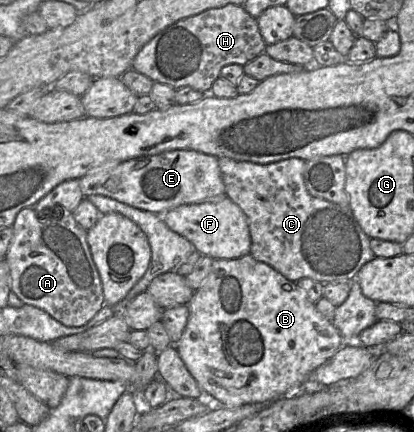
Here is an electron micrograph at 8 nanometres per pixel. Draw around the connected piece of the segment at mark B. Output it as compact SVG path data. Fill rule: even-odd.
M249 254L236 259L214 260L208 277L201 287L194 292L187 306L189 318L186 328L181 339L172 345L175 345L186 368L202 389L204 398L217 406L237 407L246 404L269 404L285 395L291 395L292 392L305 384L318 367L331 359L346 343L333 322L320 314L316 304L298 287L297 282L288 280L274 268L264 262L257 261Z

